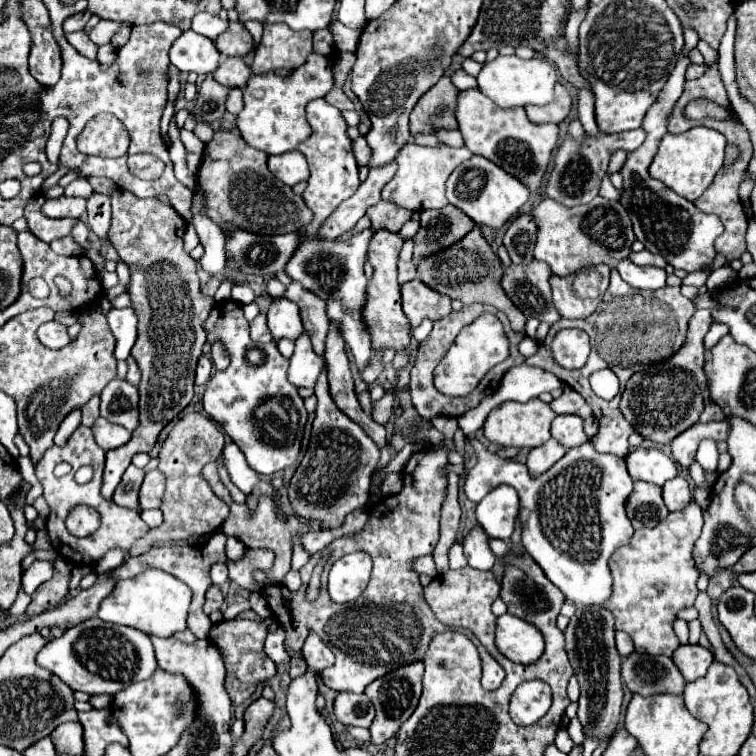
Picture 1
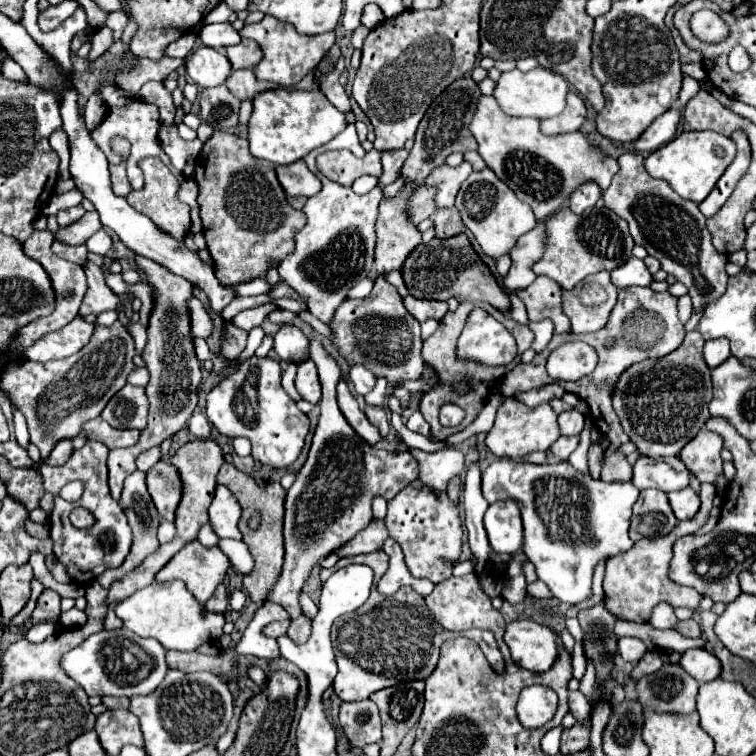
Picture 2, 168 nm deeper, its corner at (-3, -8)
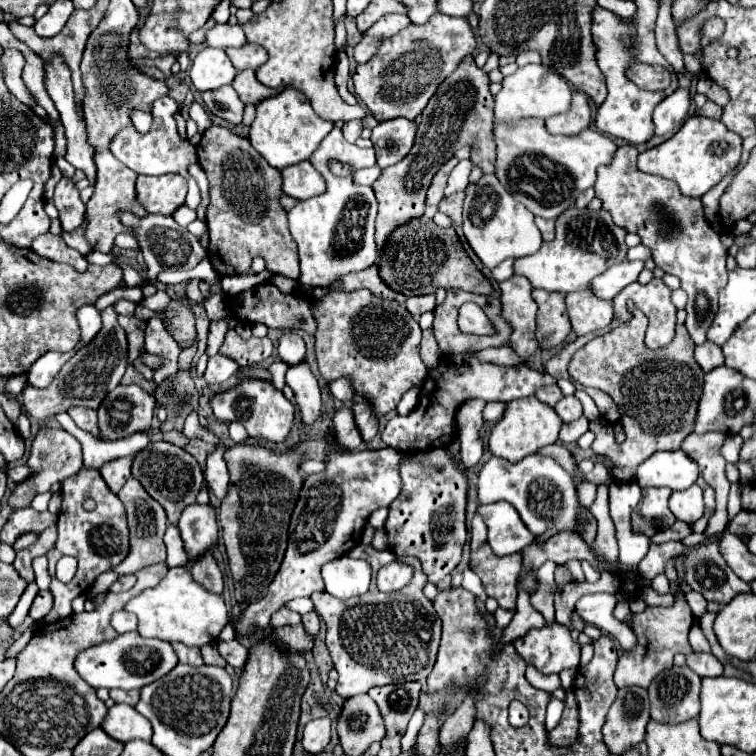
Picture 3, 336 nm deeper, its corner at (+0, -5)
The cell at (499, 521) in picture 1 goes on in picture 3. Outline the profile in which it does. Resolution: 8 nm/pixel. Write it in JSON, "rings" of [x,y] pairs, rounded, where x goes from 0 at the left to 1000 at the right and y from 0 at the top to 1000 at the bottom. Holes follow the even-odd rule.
{"rings":[[[659,663],[635,668],[632,679],[646,697],[646,721],[659,737],[685,731],[706,716],[706,708],[688,689],[688,681],[675,665]]]}

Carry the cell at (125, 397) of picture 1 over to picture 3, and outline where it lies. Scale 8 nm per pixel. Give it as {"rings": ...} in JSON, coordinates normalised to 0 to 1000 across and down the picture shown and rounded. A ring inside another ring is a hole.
{"rings":[[[156,509],[130,538],[130,562],[138,581],[161,581],[198,567],[206,528],[183,509]]]}

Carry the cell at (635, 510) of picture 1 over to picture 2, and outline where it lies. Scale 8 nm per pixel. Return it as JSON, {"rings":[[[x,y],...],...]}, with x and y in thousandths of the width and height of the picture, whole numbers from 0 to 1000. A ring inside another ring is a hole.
{"rings":[[[856,646],[848,651],[845,661],[837,669],[832,709],[837,714],[882,709],[893,698],[893,693],[896,685],[890,683],[882,653],[866,646]]]}

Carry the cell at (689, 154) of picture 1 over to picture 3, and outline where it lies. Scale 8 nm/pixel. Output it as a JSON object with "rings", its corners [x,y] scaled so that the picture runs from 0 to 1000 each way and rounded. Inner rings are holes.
{"rings":[[[913,155],[892,181],[873,189],[870,194],[847,202],[844,224],[897,242],[899,253],[907,261],[929,261],[958,231],[974,224],[979,213],[979,200],[981,184],[974,176],[963,173],[955,160],[937,155]]]}

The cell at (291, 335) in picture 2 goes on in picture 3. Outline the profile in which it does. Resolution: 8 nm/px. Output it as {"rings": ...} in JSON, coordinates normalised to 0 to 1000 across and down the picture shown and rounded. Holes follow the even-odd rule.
{"rings":[[[376,440],[368,451],[368,470],[381,483],[394,483],[402,478],[405,456],[394,440]]]}

